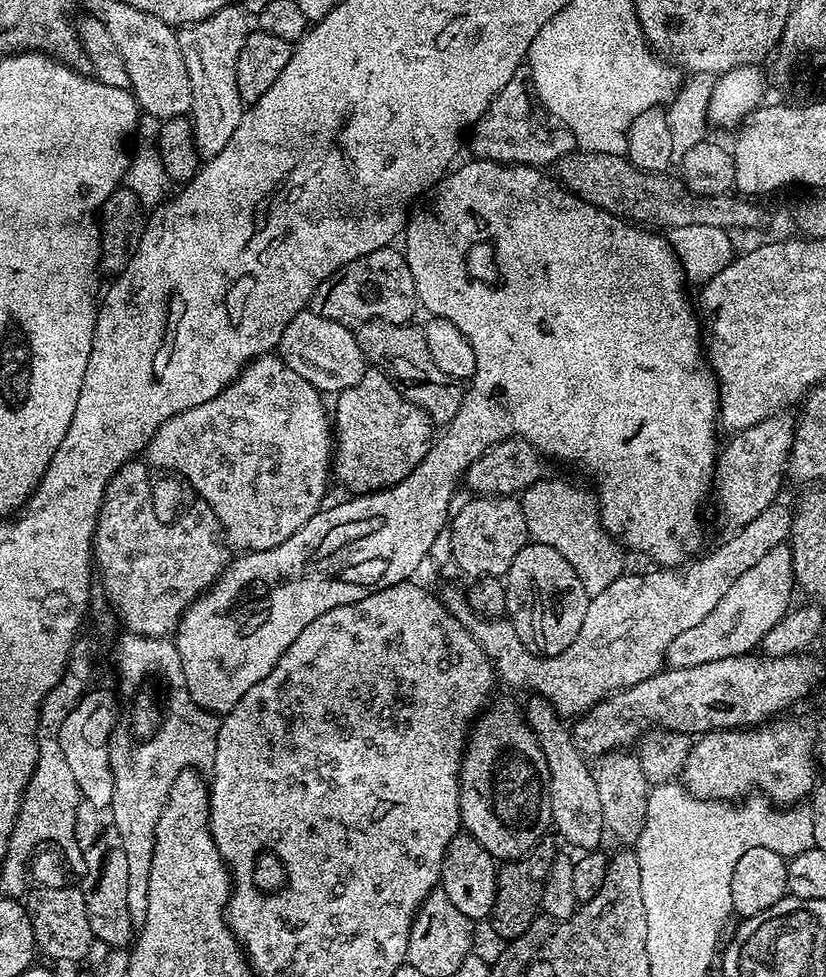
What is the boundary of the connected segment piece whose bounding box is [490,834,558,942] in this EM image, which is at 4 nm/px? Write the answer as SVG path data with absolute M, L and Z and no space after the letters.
M545 834L537 841L530 853L519 860L505 863L497 873L498 888L494 908L490 915L493 930L505 941L511 942L526 932L541 911L542 890L553 862L558 855L557 839Z

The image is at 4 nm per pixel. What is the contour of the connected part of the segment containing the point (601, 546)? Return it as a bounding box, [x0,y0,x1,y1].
[519,478,625,597]

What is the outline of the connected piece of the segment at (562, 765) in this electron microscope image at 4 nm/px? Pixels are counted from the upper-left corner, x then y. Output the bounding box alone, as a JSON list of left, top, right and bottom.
[522,694,605,850]

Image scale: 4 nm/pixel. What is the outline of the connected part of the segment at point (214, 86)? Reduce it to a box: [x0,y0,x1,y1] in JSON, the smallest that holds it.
[178,6,250,161]

